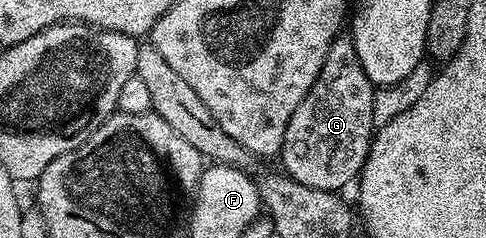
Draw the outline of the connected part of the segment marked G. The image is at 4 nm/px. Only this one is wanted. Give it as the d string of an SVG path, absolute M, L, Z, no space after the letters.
M340 34L325 54L325 66L317 82L305 94L301 106L293 110L285 138L278 154L283 160L282 171L299 184L311 188L339 192L363 170L372 139L377 131L374 120L374 94L376 85L371 83L361 58L353 46L350 35Z

